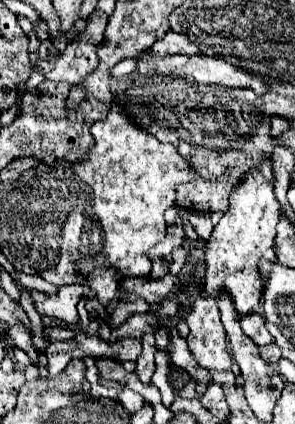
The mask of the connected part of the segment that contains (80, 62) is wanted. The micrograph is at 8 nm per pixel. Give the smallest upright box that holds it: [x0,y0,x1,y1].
[39,37,99,83]

